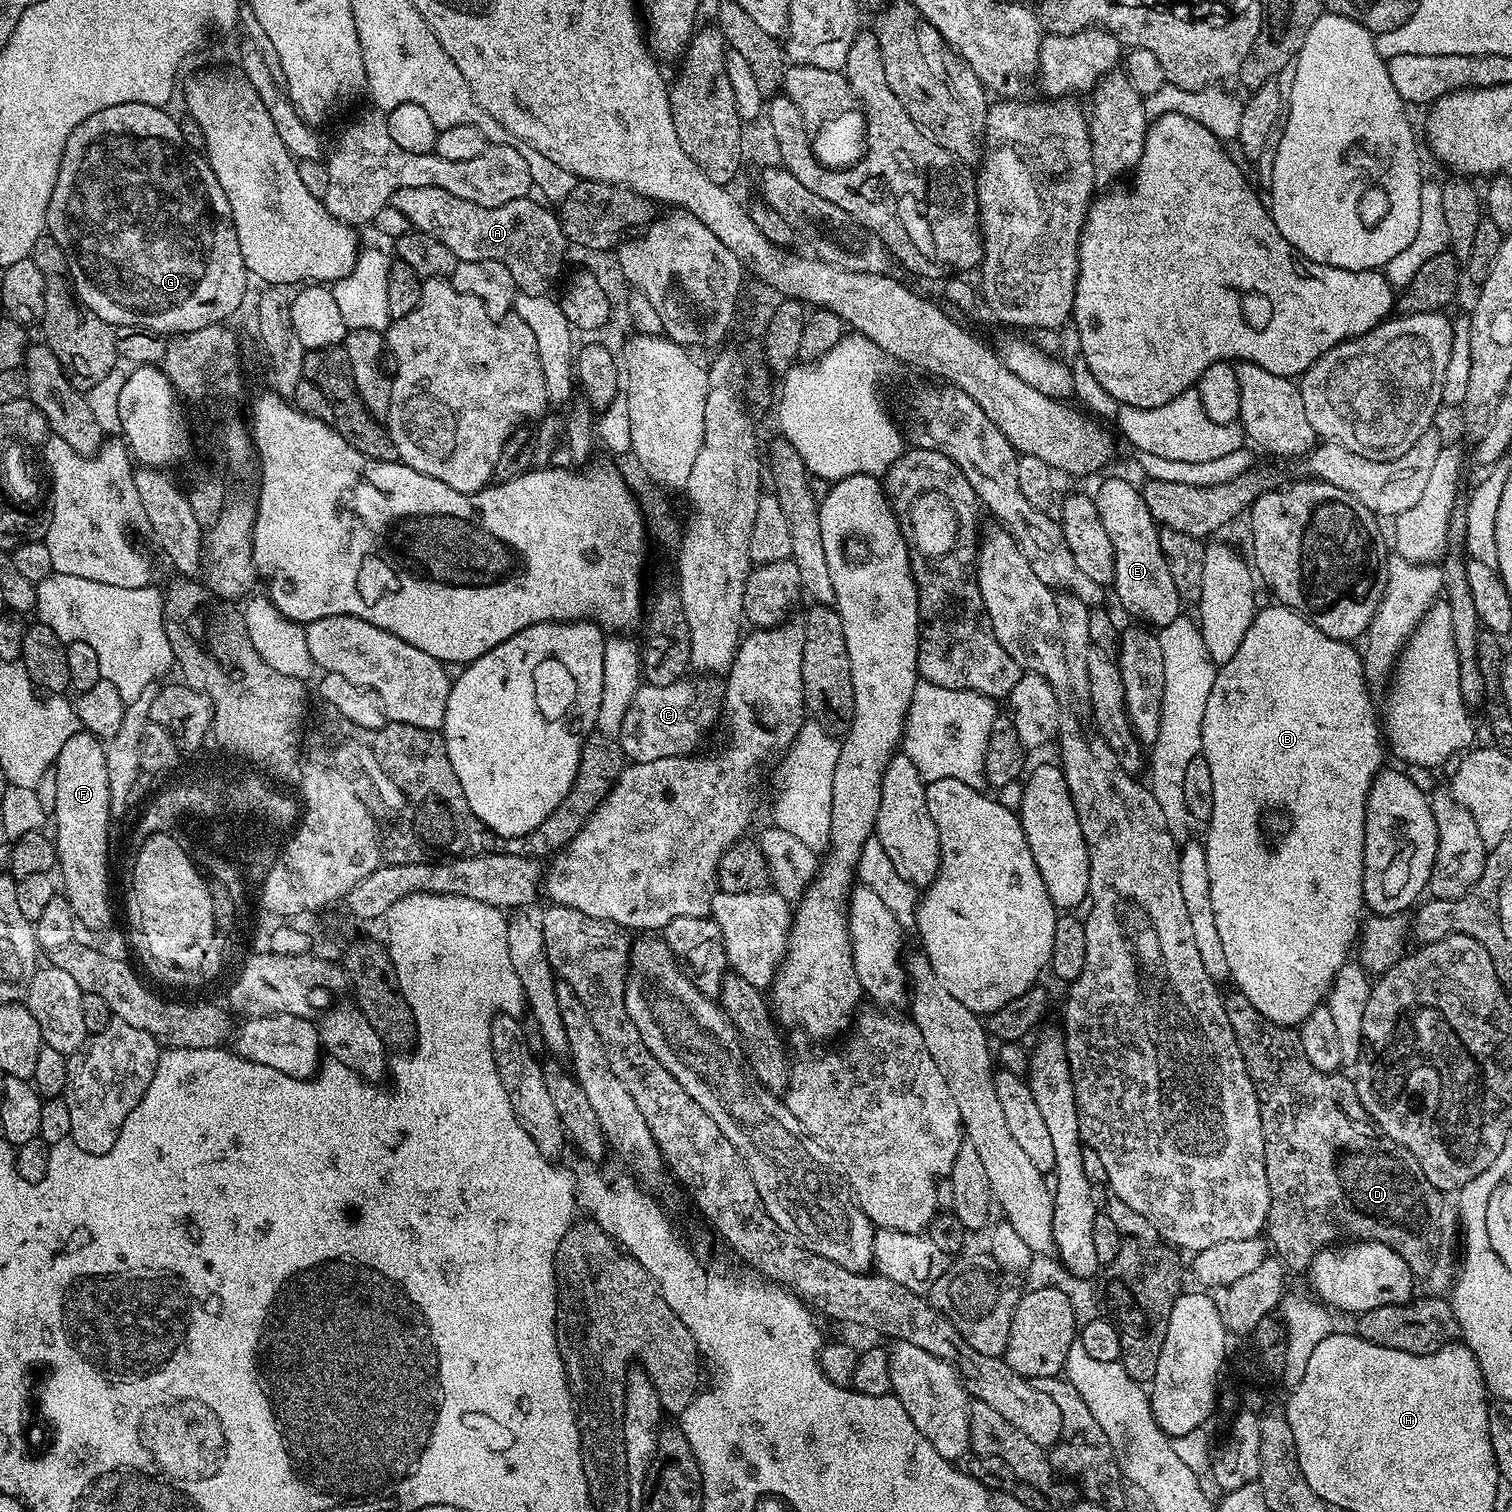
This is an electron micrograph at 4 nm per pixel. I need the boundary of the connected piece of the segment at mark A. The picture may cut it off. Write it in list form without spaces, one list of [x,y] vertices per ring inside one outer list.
[[[410,186],[406,190],[395,192],[390,202],[394,210],[400,210],[402,214],[406,214],[409,225],[415,231],[425,232],[438,238],[442,246],[450,246],[457,260],[502,262],[502,266],[510,270],[517,292],[546,296],[553,291],[551,288],[555,286],[556,279],[564,268],[564,251],[569,251],[570,245],[564,236],[559,215],[553,209],[551,212],[550,209],[543,208],[538,201],[532,199],[525,198],[506,202],[506,206],[487,208],[478,206],[478,202],[466,202],[466,198],[454,198],[454,194],[446,194],[446,190],[438,190],[434,186]]]

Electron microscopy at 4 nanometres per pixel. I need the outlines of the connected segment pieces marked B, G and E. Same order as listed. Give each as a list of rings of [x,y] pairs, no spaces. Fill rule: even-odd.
[[[1273,603],[1273,608],[1261,607],[1257,611],[1256,617],[1250,622],[1250,630],[1246,630],[1246,638],[1242,638],[1242,646],[1238,646],[1237,652],[1234,653],[1234,658],[1230,658],[1230,662],[1219,665],[1216,677],[1214,678],[1214,687],[1210,690],[1210,698],[1206,698],[1206,715],[1202,717],[1202,746],[1200,751],[1206,762],[1206,766],[1210,766],[1210,778],[1214,781],[1214,814],[1206,821],[1208,828],[1208,840],[1203,841],[1204,849],[1206,850],[1206,862],[1210,866],[1210,902],[1214,906],[1214,923],[1218,925],[1218,935],[1222,941],[1226,953],[1226,966],[1230,973],[1231,983],[1238,989],[1239,992],[1254,1006],[1254,1010],[1258,1010],[1258,1014],[1262,1014],[1265,1020],[1282,1024],[1285,1026],[1298,1026],[1307,1018],[1314,1009],[1321,1007],[1325,1003],[1329,988],[1332,987],[1334,978],[1338,974],[1338,970],[1343,964],[1349,963],[1350,956],[1348,951],[1353,951],[1354,945],[1357,943],[1358,937],[1362,931],[1362,917],[1366,912],[1364,901],[1364,823],[1366,822],[1366,798],[1368,791],[1372,785],[1372,779],[1376,777],[1382,765],[1385,763],[1384,752],[1386,756],[1386,748],[1382,743],[1382,724],[1378,719],[1378,708],[1372,705],[1374,699],[1373,693],[1369,691],[1367,679],[1364,677],[1363,658],[1359,651],[1356,652],[1351,643],[1347,640],[1339,640],[1338,638],[1330,638],[1326,634],[1322,634],[1322,630],[1318,630],[1318,626],[1314,626],[1306,618],[1302,618],[1294,610],[1285,608],[1283,604]]]
[[[122,102],[118,106],[106,106],[106,110],[98,110],[98,114],[90,114],[73,130],[70,138],[66,138],[54,194],[50,194],[46,232],[54,238],[54,242],[58,242],[58,246],[62,246],[62,254],[66,254],[68,274],[80,303],[113,326],[142,326],[165,334],[202,330],[211,324],[224,324],[227,316],[234,315],[243,306],[244,295],[248,292],[250,273],[238,246],[230,202],[226,202],[226,194],[222,186],[218,186],[218,178],[214,178],[214,170],[208,165],[207,159],[199,151],[188,148],[177,117],[172,117],[164,108],[155,108],[142,102]]]
[[[1112,476],[1101,482],[1094,499],[1098,518],[1102,518],[1102,526],[1106,526],[1106,534],[1110,534],[1110,546],[1116,551],[1110,588],[1116,591],[1117,602],[1130,615],[1137,616],[1140,619],[1137,621],[1157,629],[1165,628],[1181,615],[1182,601],[1178,598],[1178,590],[1174,590],[1170,566],[1166,566],[1160,549],[1160,528],[1150,510],[1146,510],[1143,491],[1120,476]]]

